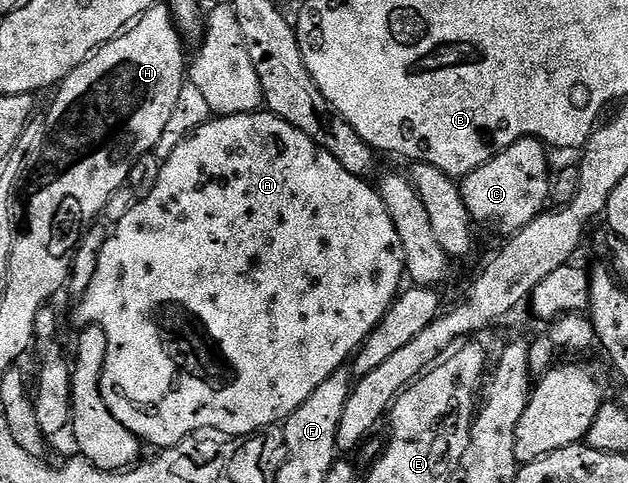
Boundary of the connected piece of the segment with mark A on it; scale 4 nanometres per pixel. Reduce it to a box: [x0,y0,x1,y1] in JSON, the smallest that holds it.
[79,111,407,447]

